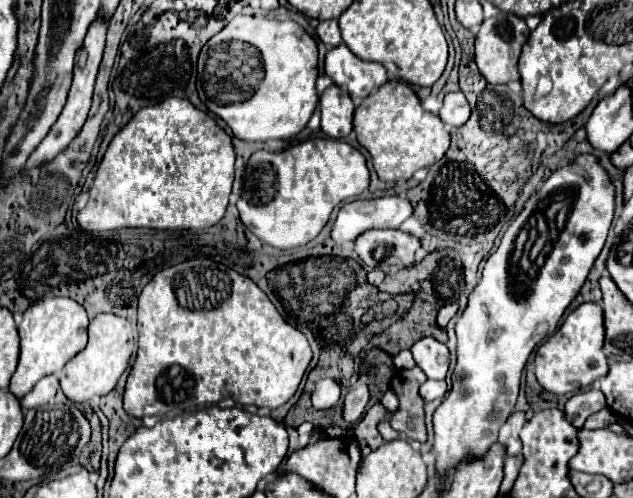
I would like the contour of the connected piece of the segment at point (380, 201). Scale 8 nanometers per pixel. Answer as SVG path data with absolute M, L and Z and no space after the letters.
M398 196L352 200L340 208L330 236L336 244L354 242L364 230L398 228L410 214L412 204Z

